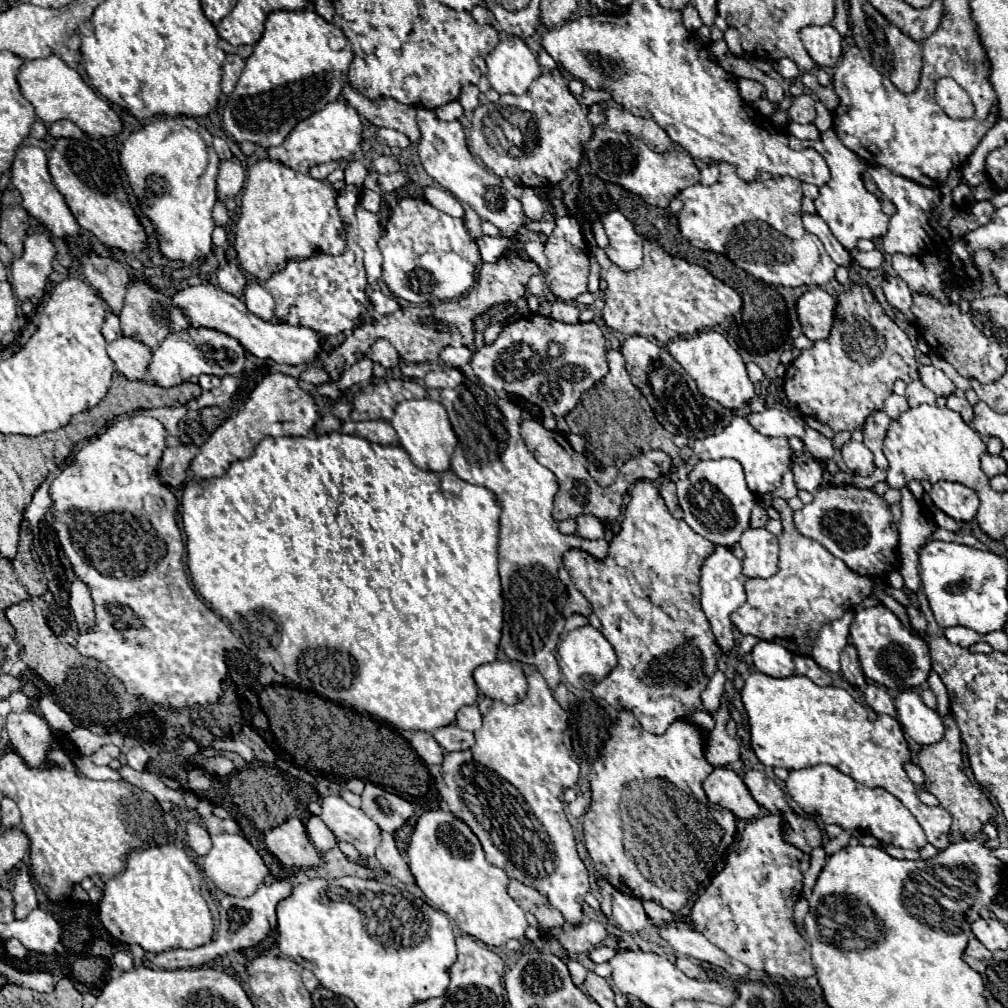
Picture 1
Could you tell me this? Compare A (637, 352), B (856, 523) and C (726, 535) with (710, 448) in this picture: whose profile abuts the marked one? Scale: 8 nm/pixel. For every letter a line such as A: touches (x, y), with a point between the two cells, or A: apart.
A: touches (714, 433)
B: apart
C: touches (740, 466)

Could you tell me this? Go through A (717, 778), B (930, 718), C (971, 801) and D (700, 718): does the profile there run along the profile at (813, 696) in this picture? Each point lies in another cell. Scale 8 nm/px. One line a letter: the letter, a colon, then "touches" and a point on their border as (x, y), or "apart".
A: apart
B: touches (901, 727)
C: touches (948, 812)
D: apart

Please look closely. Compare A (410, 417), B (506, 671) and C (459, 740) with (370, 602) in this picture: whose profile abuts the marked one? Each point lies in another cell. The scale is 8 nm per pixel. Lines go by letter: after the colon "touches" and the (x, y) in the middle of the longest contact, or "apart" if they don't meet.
A: touches (417, 465)
B: touches (475, 669)
C: touches (445, 725)

